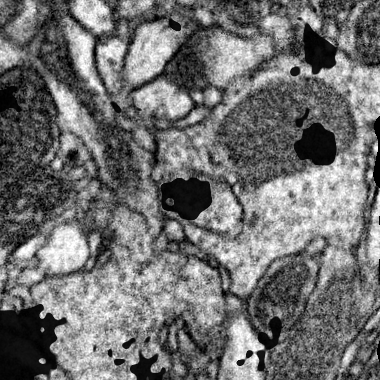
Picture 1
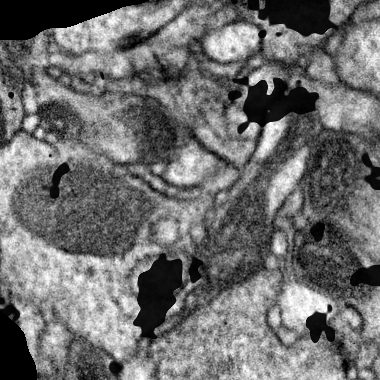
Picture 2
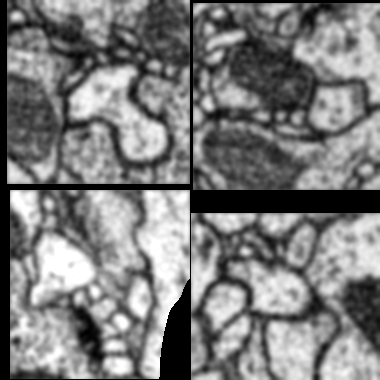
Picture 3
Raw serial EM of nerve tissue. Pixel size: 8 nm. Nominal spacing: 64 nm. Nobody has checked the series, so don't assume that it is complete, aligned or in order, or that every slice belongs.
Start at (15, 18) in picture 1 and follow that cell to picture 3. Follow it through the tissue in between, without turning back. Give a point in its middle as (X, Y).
(299, 250)

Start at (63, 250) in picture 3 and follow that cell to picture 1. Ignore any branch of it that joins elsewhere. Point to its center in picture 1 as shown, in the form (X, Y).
(65, 252)

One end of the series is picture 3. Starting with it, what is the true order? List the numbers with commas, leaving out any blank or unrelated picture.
3, 2, 1

